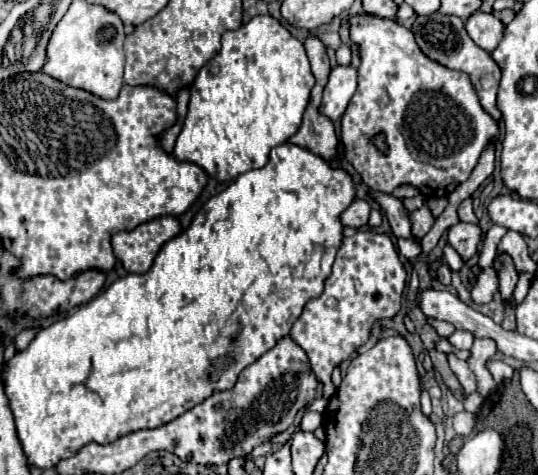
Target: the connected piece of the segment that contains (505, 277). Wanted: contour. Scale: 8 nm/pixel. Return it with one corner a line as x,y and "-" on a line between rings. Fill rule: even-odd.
504,259
504,271
500,271
498,275
498,281
500,281
500,295
504,301
508,301
512,307
512,293
514,293
514,287
516,287
516,279
518,279
518,273
514,269
512,263
508,263
508,259

